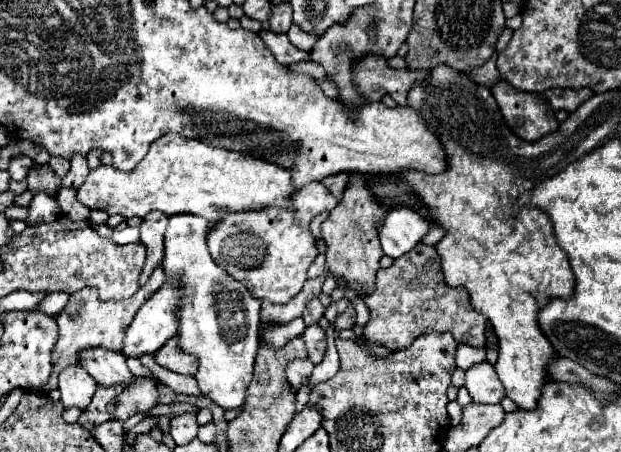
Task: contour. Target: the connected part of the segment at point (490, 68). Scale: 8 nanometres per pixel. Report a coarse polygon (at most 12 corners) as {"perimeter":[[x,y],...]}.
{"perimeter":[[498,53],[474,70],[470,78],[482,86],[492,86],[500,74],[496,67]]}

